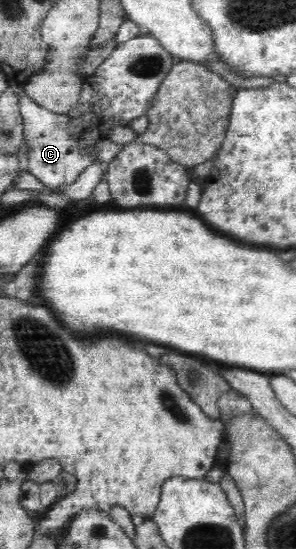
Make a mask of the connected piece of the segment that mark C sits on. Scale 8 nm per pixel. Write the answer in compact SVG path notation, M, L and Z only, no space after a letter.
M25 91L17 94L17 104L23 121L25 144L27 144L28 172L46 186L58 188L76 182L76 178L92 163L81 146L68 135L67 116L46 110L34 102Z

